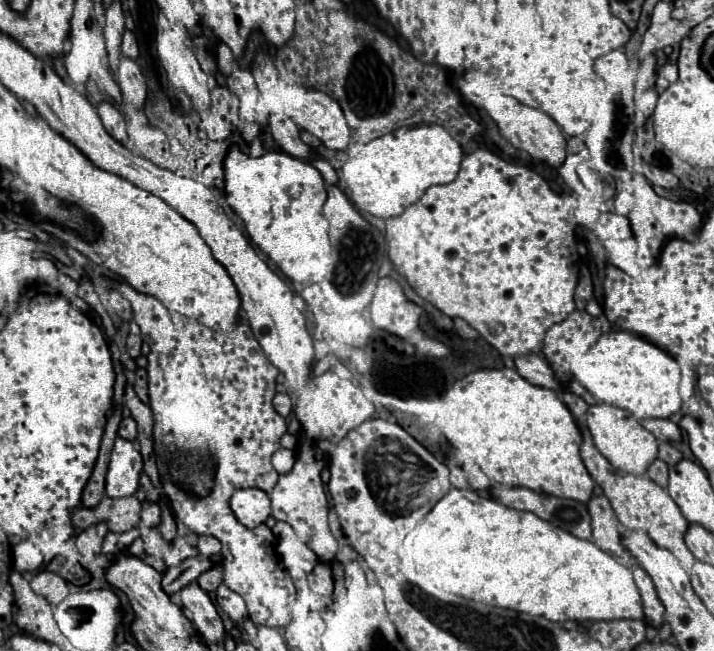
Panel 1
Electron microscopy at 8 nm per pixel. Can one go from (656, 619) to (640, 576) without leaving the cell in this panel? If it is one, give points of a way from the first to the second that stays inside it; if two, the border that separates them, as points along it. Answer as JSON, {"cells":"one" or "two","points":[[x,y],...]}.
{"cells":"one","points":[[657,609],[642,585]]}

